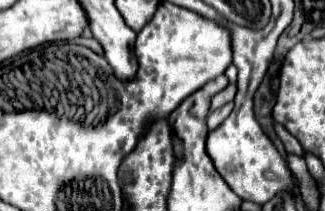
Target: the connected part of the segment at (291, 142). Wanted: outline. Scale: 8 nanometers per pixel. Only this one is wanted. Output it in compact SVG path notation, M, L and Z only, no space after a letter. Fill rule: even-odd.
M277 124L277 126L275 126L275 130L277 130L279 138L283 140L285 150L287 150L289 154L295 154L295 156L299 156L299 158L305 158L305 150L303 150L303 146L297 142L297 138L295 138L295 136L291 136L291 134L281 126L281 124Z

